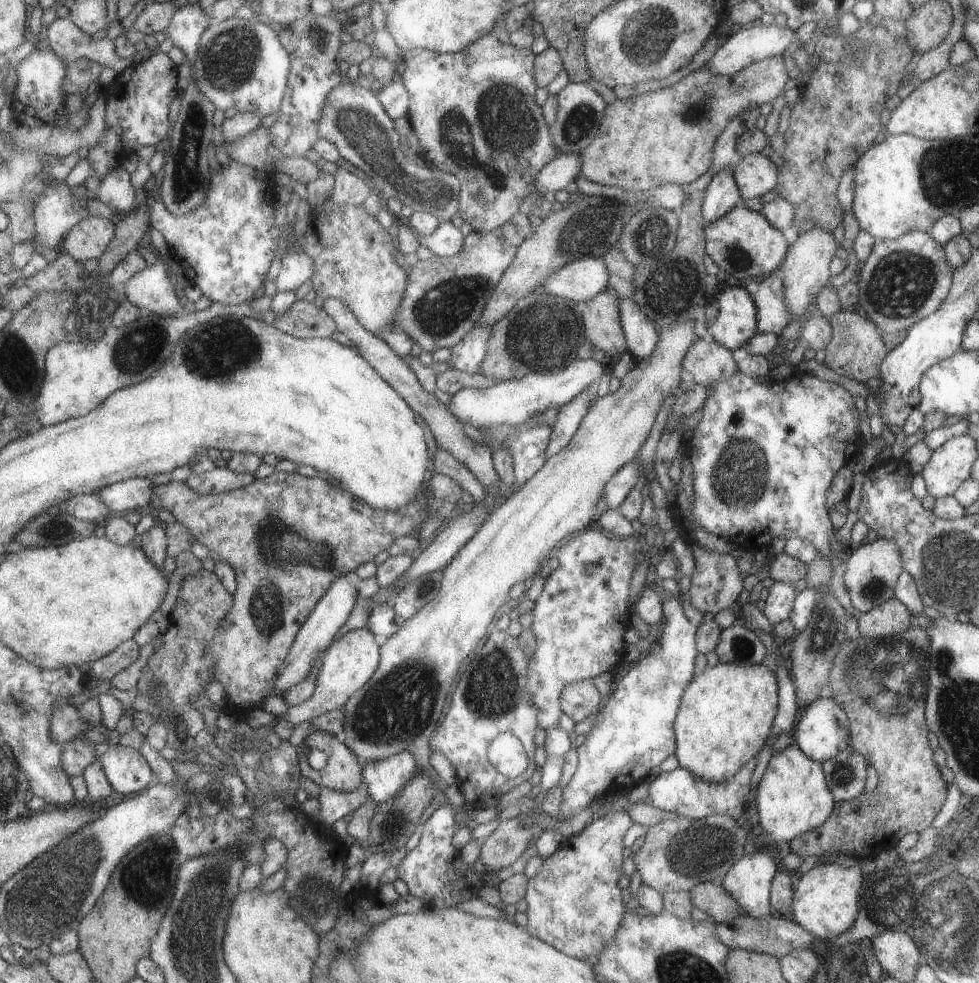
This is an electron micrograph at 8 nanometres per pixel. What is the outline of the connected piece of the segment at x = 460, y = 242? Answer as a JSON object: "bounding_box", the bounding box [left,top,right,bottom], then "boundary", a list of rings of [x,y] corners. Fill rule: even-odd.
{"bounding_box":[423,222,467,258],"boundary":[[[451,222],[439,226],[433,236],[423,240],[423,246],[427,246],[435,256],[441,258],[453,258],[465,250],[467,236],[461,232],[461,228],[453,226]]]}

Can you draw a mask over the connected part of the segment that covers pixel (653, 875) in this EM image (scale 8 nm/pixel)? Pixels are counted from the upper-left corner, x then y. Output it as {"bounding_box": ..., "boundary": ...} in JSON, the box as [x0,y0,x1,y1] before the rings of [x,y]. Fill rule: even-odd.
{"bounding_box":[633,816,745,892],"boundary":[[[709,816],[705,820],[693,818],[669,818],[651,826],[645,834],[643,846],[633,854],[637,872],[643,884],[659,892],[691,892],[699,884],[713,882],[723,884],[725,874],[743,858],[745,834],[735,826],[731,818]]]}

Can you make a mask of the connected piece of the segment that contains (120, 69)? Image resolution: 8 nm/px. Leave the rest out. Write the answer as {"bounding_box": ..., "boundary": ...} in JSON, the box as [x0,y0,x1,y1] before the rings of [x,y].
{"bounding_box":[47,18,135,74],"boundary":[[[57,18],[47,28],[47,38],[51,42],[51,48],[65,58],[65,62],[75,60],[93,60],[103,64],[105,68],[117,70],[117,74],[123,74],[127,68],[131,68],[135,62],[125,60],[115,50],[115,40],[103,38],[99,42],[91,40],[87,32],[83,32],[73,20],[69,18]]]}

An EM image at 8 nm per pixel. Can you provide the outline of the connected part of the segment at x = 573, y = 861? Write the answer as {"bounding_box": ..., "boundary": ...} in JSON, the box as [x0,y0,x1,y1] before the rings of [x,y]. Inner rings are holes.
{"bounding_box":[527,812,633,958],"boundary":[[[613,812],[595,820],[581,834],[571,834],[553,856],[545,858],[541,870],[529,880],[527,888],[527,932],[557,946],[557,950],[577,958],[599,958],[617,940],[625,920],[625,902],[621,888],[623,838],[633,826],[627,812]]]}

